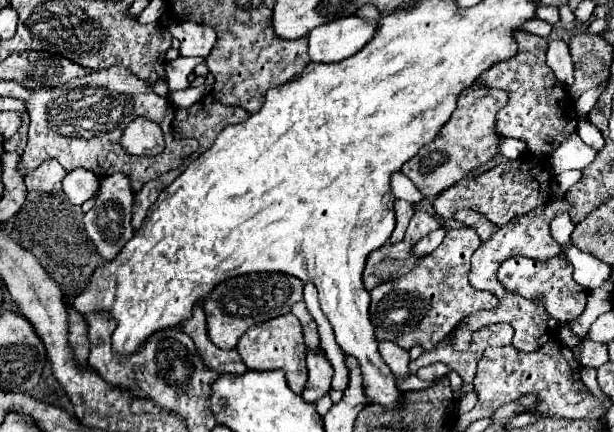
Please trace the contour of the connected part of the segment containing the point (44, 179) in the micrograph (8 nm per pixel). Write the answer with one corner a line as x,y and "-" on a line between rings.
56,160
42,162
42,168
34,170
26,178
28,190
60,190
60,182
66,176
66,170
58,166

